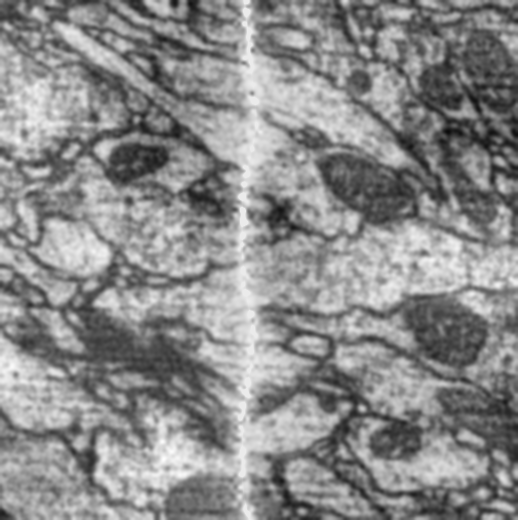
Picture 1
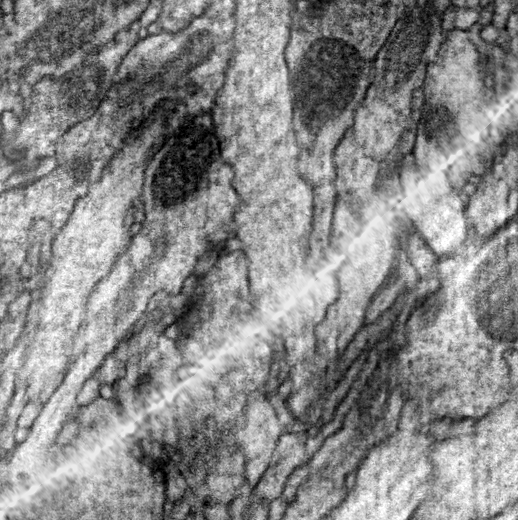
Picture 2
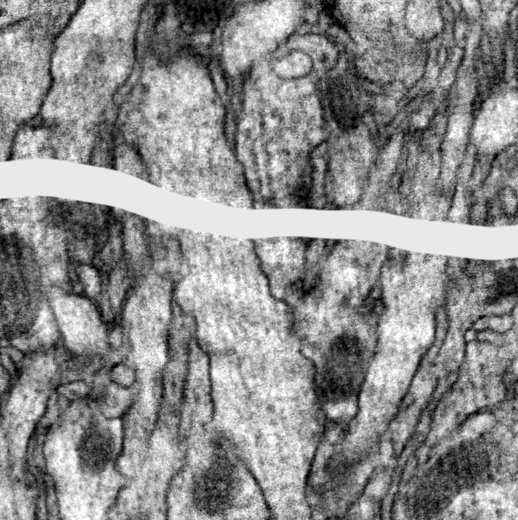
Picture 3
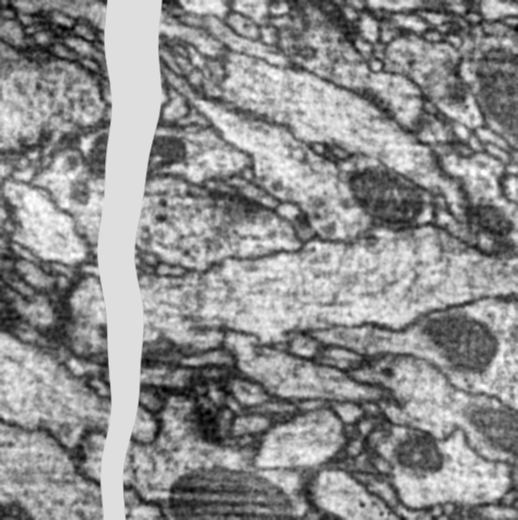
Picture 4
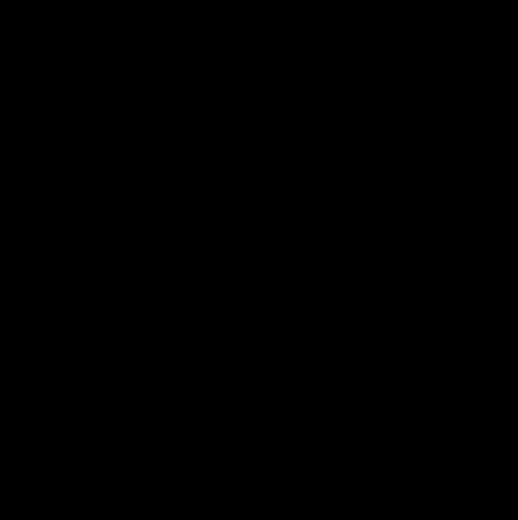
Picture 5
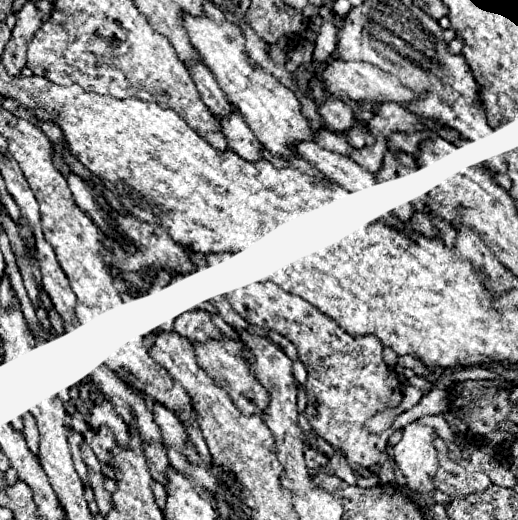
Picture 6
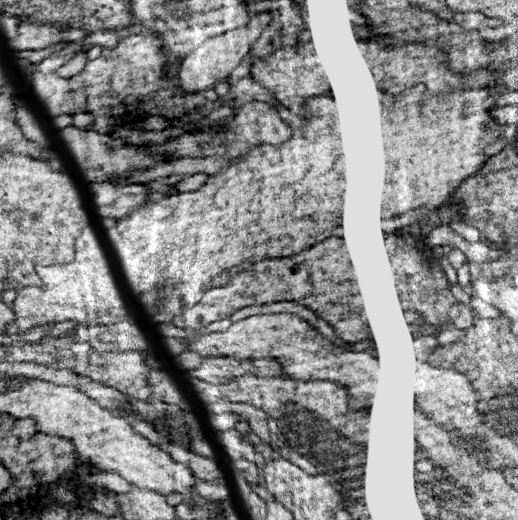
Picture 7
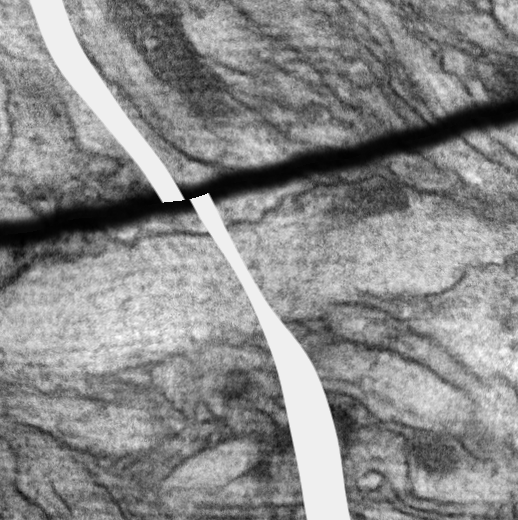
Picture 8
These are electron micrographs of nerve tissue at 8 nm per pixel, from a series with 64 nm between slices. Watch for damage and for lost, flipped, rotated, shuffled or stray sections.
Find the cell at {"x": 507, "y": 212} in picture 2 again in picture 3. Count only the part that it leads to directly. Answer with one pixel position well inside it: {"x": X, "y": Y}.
{"x": 26, "y": 404}

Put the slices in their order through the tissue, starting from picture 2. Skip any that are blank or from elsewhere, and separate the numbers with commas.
2, 1, 4, 3, 6, 8, 7

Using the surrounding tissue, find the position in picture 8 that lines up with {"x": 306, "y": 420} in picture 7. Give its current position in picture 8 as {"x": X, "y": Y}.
{"x": 211, "y": 116}

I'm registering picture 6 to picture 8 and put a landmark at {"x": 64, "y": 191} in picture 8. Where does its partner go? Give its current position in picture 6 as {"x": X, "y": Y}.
{"x": 369, "y": 478}

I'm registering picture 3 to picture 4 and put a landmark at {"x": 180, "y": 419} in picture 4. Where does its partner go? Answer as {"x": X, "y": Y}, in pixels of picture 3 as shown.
{"x": 85, "y": 220}

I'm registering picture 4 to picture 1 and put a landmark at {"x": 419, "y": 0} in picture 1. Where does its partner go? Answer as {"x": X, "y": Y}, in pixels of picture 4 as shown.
{"x": 432, "y": 10}

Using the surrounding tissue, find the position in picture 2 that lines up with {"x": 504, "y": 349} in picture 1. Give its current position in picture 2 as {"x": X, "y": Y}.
{"x": 344, "y": 18}

